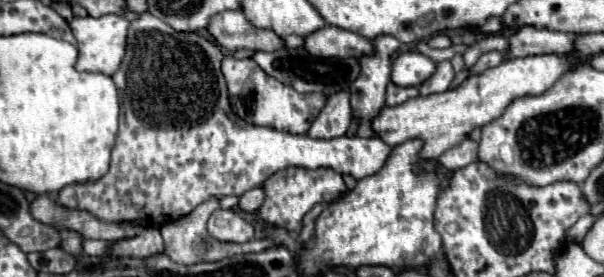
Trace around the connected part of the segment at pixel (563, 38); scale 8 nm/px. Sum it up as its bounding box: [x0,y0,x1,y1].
[508,26,574,58]

